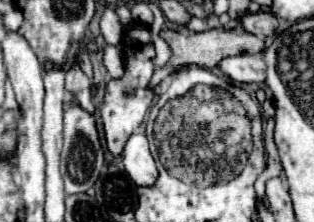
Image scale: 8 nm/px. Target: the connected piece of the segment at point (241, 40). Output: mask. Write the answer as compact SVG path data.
M217 28L217 30L207 30L207 32L199 32L199 34L179 34L177 30L165 30L165 42L171 46L173 54L167 62L165 68L157 68L153 78L151 78L151 88L157 86L165 76L169 76L173 70L179 70L183 66L201 66L201 68L215 68L225 56L237 56L237 54L257 54L263 52L265 48L265 40L249 34L245 30L225 30L225 28Z

